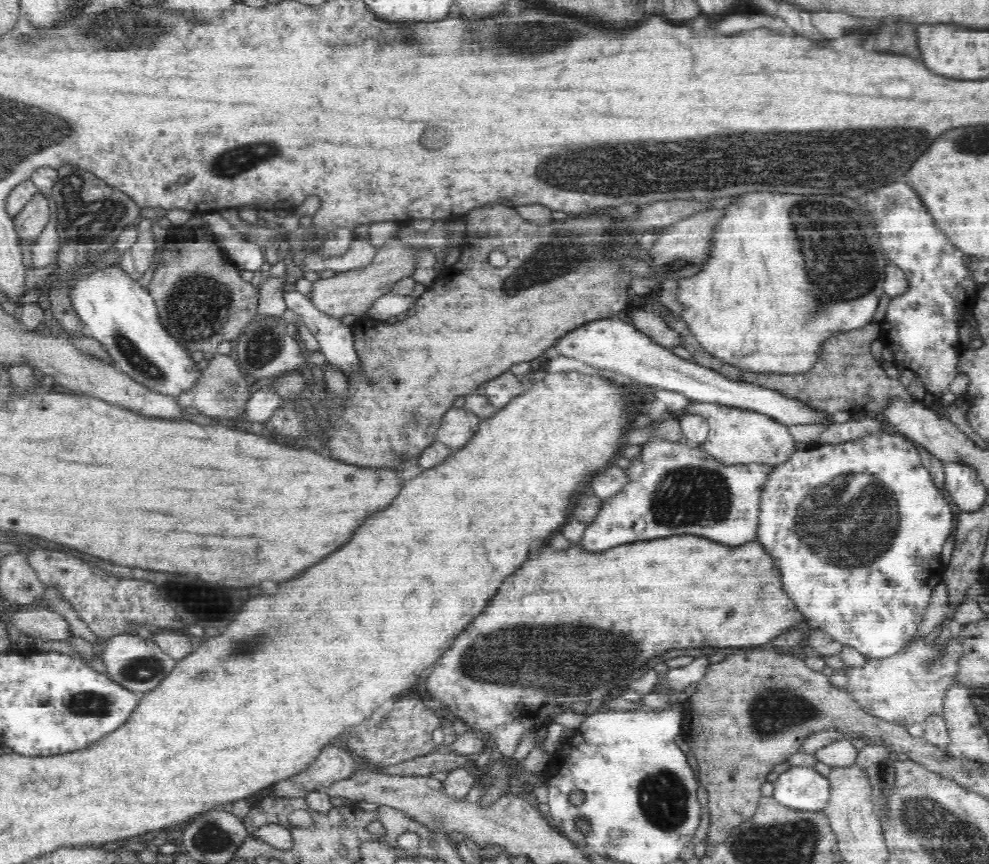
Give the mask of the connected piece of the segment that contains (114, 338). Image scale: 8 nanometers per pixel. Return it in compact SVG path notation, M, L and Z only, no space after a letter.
M112 264L82 276L69 286L69 299L81 322L83 332L98 340L116 367L151 391L177 398L190 392L202 380L191 353L161 323L148 289L122 272L120 264Z

